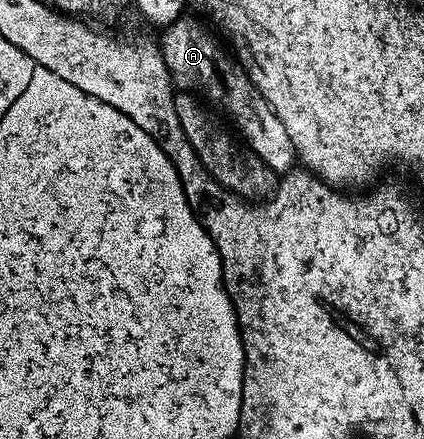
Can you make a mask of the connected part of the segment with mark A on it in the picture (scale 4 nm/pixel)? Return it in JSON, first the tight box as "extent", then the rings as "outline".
{"extent":[160,17,296,173],"outline":[[[183,17],[170,23],[162,32],[160,46],[170,78],[187,92],[201,93],[207,100],[215,99],[238,126],[237,134],[243,135],[245,146],[256,152],[277,173],[285,173],[295,166],[296,156],[292,137],[284,130],[280,117],[256,89],[249,74],[237,67],[235,56],[218,44],[218,39],[198,19]]]}

